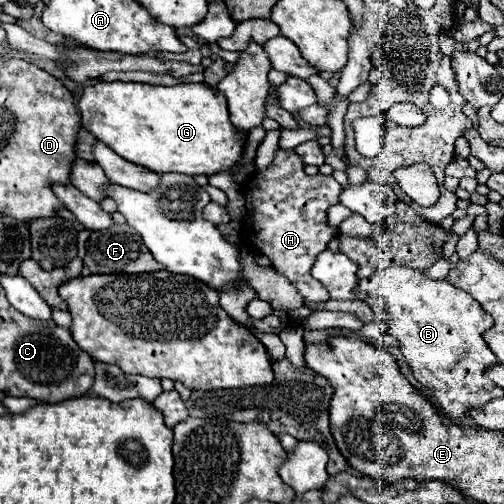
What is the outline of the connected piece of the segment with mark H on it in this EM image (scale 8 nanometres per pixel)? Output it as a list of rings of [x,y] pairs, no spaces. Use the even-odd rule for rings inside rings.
[[[277,148],[275,152],[275,158],[273,162],[269,164],[269,168],[265,170],[257,170],[243,186],[243,196],[245,196],[245,218],[241,222],[241,242],[247,244],[247,246],[253,246],[255,250],[259,250],[261,254],[265,254],[273,268],[285,276],[299,292],[301,296],[307,300],[307,302],[325,302],[329,298],[329,294],[325,292],[323,284],[317,282],[313,276],[311,276],[311,266],[315,262],[315,258],[319,256],[319,252],[327,250],[327,244],[339,234],[337,228],[329,226],[327,222],[327,208],[337,204],[339,202],[339,194],[341,194],[341,184],[333,178],[333,176],[323,176],[323,174],[317,174],[317,176],[307,176],[303,172],[305,164],[301,160],[301,156],[297,156],[295,150],[281,150]]]

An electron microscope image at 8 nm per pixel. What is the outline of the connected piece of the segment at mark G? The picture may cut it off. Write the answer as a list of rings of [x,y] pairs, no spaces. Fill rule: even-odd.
[[[95,82],[83,90],[79,100],[81,124],[109,148],[113,148],[125,160],[141,164],[157,174],[181,172],[181,174],[219,174],[239,164],[247,136],[241,136],[229,120],[225,96],[207,84],[175,84],[175,86],[153,86],[137,82]]]

